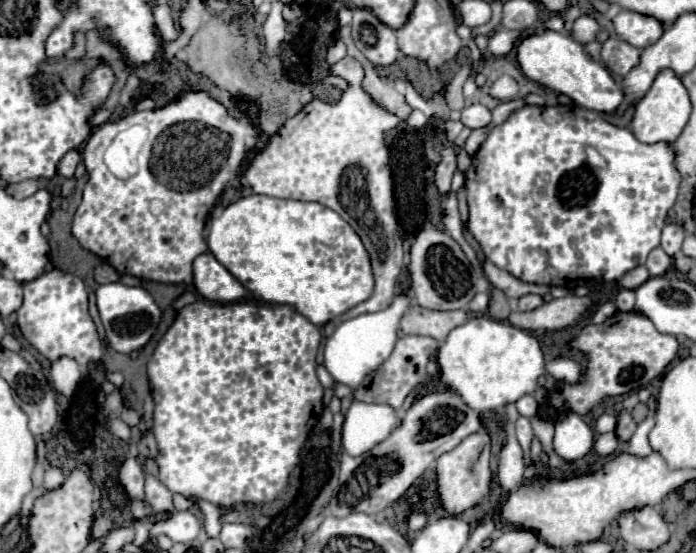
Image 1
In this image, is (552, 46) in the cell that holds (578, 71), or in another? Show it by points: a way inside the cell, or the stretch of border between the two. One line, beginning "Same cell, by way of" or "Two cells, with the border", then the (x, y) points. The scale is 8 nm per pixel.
Same cell, by way of (569, 61)

